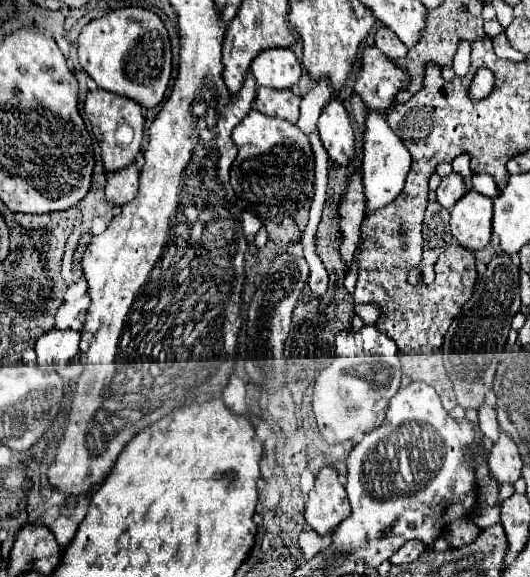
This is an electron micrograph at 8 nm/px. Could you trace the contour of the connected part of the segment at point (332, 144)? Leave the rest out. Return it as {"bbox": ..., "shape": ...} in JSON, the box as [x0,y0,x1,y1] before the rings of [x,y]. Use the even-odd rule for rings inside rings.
{"bbox":[318,98,354,166],"shape":[[[332,98],[322,108],[322,114],[318,118],[318,132],[328,156],[336,164],[348,166],[354,160],[354,132],[350,126],[348,112],[338,98]]]}

